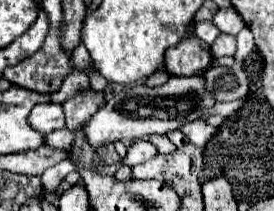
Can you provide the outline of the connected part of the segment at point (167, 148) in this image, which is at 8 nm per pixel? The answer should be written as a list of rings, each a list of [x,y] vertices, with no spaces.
[[[162,135],[162,137],[150,137],[148,141],[152,141],[160,153],[172,153],[176,149],[174,143],[166,135]]]

